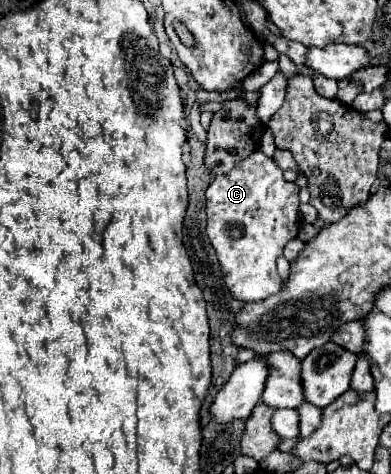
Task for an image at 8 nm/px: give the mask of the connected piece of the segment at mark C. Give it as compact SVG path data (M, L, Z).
M261 150L253 152L247 160L239 162L233 172L215 176L205 194L205 214L207 214L207 236L217 252L221 276L227 290L241 302L259 302L281 290L279 272L275 260L283 254L283 246L299 232L299 188L285 182L283 170L267 158Z

